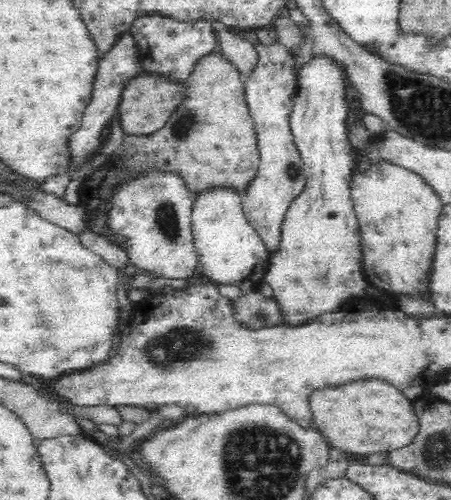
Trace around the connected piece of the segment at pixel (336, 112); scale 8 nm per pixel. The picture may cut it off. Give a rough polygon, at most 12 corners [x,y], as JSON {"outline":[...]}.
{"outline":[[314,58],[290,113],[306,186],[264,282],[301,327],[364,295],[344,72]]}

